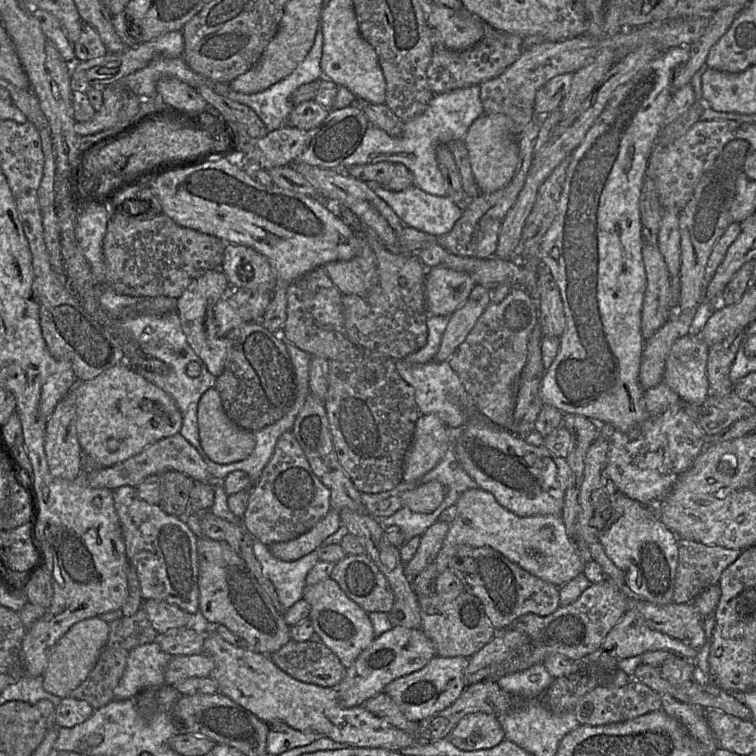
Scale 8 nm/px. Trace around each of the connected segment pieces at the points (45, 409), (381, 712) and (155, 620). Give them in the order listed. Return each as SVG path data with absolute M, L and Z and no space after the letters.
M56 360L54 372L48 377L41 389L41 395L38 404L40 418L44 418L46 420L45 427L59 401L74 385L76 385L76 375L74 373L72 364L67 360Z
M383 691L367 699L362 706L375 716L407 733L413 734L418 727L418 722L408 720L394 700Z
M144 600L142 609L159 636L180 628L193 628L195 624L195 616L165 601Z

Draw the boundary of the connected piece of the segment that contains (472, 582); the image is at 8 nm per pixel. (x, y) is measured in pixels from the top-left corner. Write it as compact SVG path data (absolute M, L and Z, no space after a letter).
M459 547L451 558L450 568L462 581L465 591L481 601L496 631L510 627L522 615L531 613L544 617L560 607L557 586L533 576L490 547Z

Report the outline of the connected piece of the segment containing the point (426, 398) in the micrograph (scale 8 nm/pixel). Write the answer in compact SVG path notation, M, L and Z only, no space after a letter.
M400 359L396 360L396 369L401 378L413 387L415 402L421 414L436 414L449 428L464 426L467 411L474 409L474 402L448 361L432 360L424 364L411 364Z

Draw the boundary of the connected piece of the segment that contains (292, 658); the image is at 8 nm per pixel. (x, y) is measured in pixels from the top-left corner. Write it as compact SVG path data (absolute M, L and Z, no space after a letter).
M290 640L270 657L293 678L322 687L336 687L346 673L337 655L322 642Z

